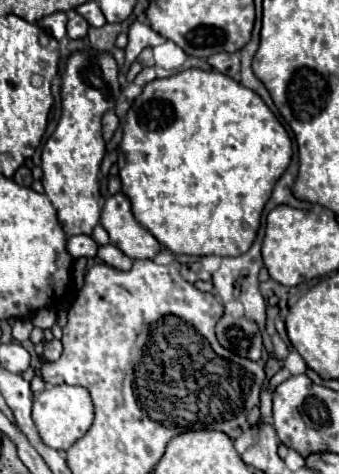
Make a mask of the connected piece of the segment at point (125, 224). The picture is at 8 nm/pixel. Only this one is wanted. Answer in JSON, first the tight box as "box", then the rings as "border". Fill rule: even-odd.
{"box":[101,192,161,260],"border":[[[117,192],[105,200],[101,210],[101,226],[107,230],[111,244],[133,260],[155,258],[155,254],[161,252],[161,244],[155,236],[135,220],[131,202],[123,192]]]}

